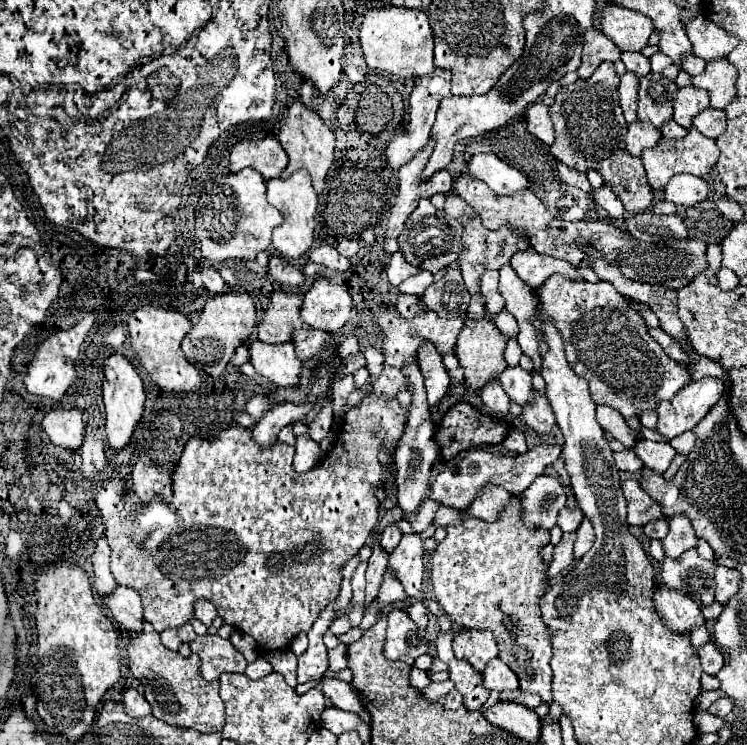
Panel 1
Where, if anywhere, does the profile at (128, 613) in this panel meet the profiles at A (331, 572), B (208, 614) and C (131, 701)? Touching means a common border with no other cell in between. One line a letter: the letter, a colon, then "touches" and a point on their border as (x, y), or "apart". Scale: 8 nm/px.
A: touches (137, 593)
B: apart
C: apart

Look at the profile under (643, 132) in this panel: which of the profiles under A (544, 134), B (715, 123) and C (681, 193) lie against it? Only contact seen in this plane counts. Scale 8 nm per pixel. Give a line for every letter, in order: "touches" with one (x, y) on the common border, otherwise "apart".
A: apart
B: apart
C: apart

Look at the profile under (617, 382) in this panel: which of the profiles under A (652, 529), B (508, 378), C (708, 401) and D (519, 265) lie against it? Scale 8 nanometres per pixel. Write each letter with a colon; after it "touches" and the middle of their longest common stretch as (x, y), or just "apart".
A: apart
B: apart
C: touches (672, 397)
D: touches (563, 275)

